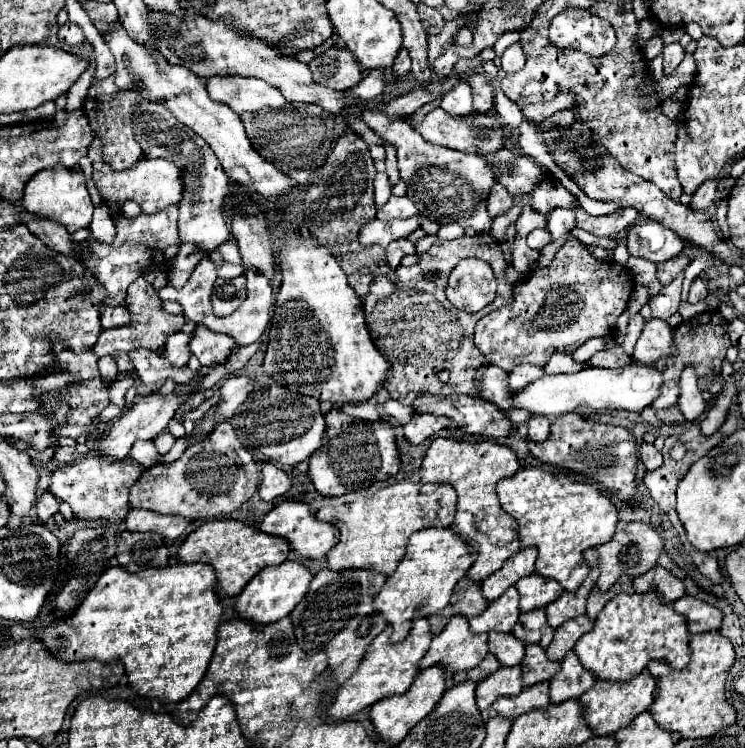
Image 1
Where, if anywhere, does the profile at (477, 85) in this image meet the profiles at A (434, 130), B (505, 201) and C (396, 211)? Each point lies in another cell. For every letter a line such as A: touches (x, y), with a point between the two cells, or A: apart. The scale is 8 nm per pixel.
A: touches (482, 112)
B: apart
C: apart

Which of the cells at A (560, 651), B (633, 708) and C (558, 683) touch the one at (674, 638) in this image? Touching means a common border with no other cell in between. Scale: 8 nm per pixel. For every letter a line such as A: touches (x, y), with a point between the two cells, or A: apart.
A: touches (583, 634)
B: touches (622, 681)
C: touches (582, 664)

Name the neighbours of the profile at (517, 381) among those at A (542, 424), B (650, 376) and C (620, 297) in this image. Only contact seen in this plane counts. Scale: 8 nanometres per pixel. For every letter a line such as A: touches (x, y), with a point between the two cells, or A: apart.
A: apart
B: touches (530, 384)
C: touches (525, 363)

